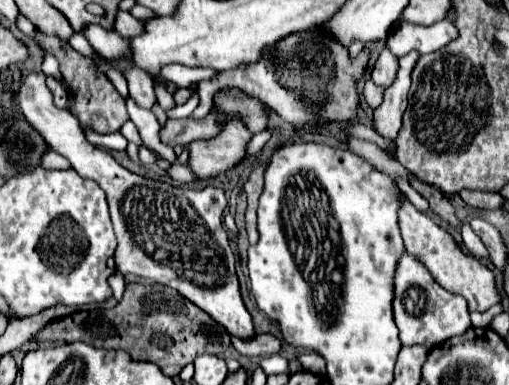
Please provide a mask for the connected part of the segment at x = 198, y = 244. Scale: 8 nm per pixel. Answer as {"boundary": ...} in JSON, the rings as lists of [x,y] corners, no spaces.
{"boundary":[[[30,73],[24,79],[20,93],[18,93],[20,109],[26,117],[26,121],[42,135],[42,139],[54,151],[64,155],[82,177],[94,179],[104,189],[106,199],[108,199],[108,207],[110,207],[114,233],[118,239],[118,247],[114,253],[118,271],[122,271],[124,275],[136,273],[140,277],[148,277],[156,283],[164,283],[164,285],[176,289],[180,295],[184,295],[194,305],[198,305],[202,311],[206,311],[216,323],[226,327],[226,331],[230,335],[238,337],[242,341],[250,341],[252,337],[256,337],[252,317],[250,317],[250,313],[242,301],[242,295],[240,295],[240,283],[238,283],[238,275],[234,269],[236,257],[234,257],[234,251],[230,247],[228,233],[226,233],[224,221],[222,221],[224,209],[228,205],[224,191],[218,187],[206,187],[202,191],[172,187],[164,181],[154,181],[154,179],[148,179],[148,177],[142,177],[142,175],[136,175],[136,173],[124,169],[122,165],[118,165],[112,159],[112,155],[106,149],[100,149],[100,147],[86,141],[78,119],[68,109],[56,109],[54,107],[52,93],[48,91],[44,79],[46,79],[44,73]]]}

